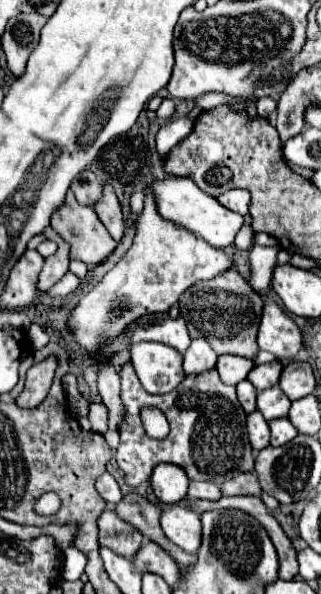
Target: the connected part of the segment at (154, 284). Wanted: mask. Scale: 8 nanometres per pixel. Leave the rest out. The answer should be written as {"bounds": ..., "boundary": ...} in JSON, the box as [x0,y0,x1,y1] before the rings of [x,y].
{"bounds":[68,187,232,357],"boundary":[[[148,187],[146,205],[138,217],[134,245],[120,259],[120,263],[110,269],[88,295],[80,299],[68,325],[72,327],[78,345],[96,357],[102,343],[112,343],[124,333],[128,323],[146,313],[166,313],[198,279],[212,279],[230,265],[232,257],[226,251],[210,247],[204,239],[190,235],[190,231],[182,231],[182,227],[166,223],[166,219],[158,219],[158,211],[154,211],[154,199],[150,199]]]}

